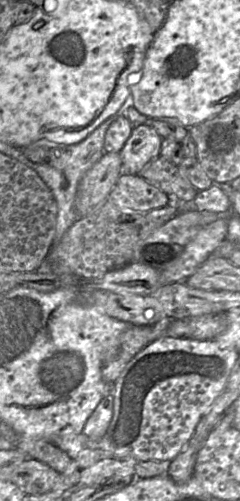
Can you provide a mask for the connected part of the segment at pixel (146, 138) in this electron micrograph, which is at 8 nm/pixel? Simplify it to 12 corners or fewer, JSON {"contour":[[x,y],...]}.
{"contour":[[133,126],[119,152],[122,173],[136,175],[160,156],[162,137]]}

